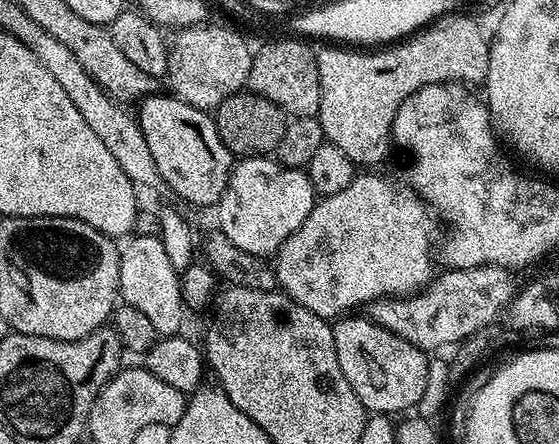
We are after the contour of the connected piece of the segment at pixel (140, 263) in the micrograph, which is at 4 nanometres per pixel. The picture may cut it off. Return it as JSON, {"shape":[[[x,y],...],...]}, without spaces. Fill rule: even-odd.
{"shape":[[[135,234],[127,242],[127,245],[122,245],[119,254],[119,295],[122,303],[141,310],[160,337],[180,335],[184,331],[183,314],[185,315],[180,286],[181,273],[169,262],[159,236]]]}

